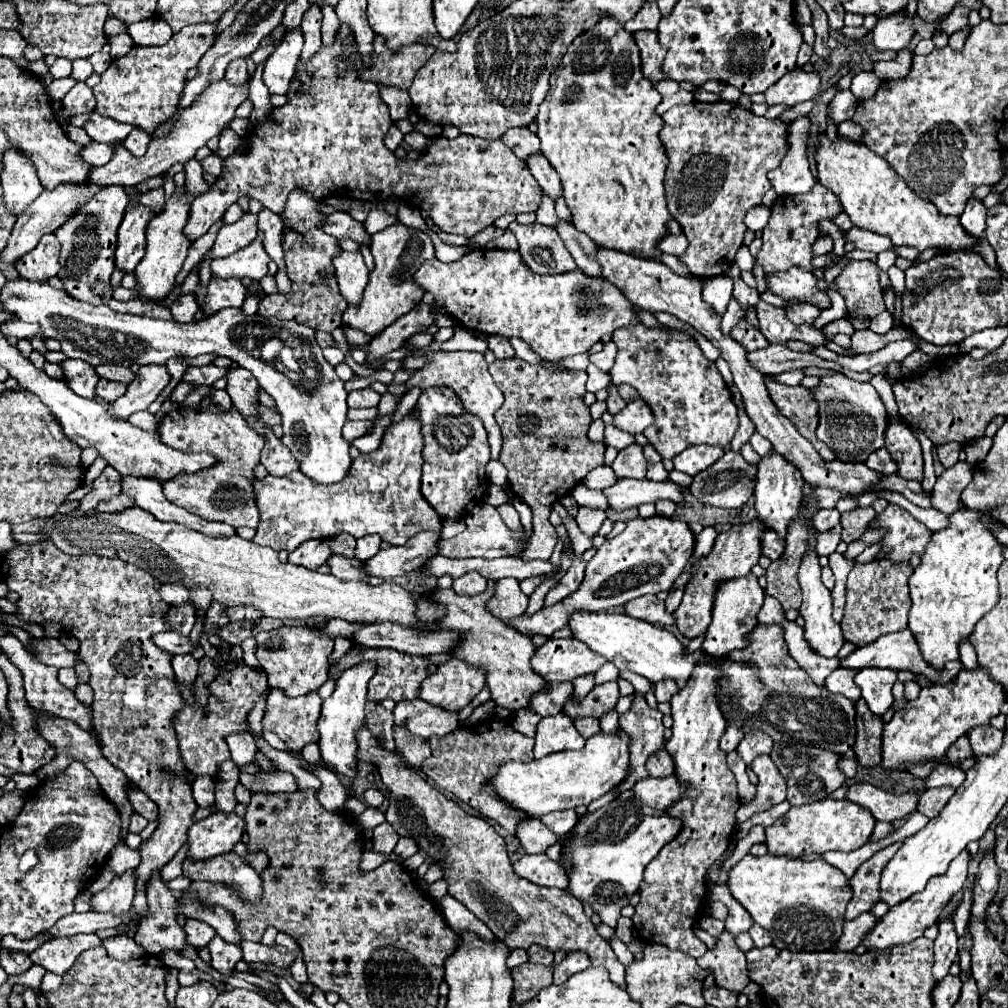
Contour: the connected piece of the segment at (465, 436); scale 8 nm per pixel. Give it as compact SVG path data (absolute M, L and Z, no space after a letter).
M427 388L415 404L415 416L423 424L423 476L421 494L443 518L465 518L483 500L487 488L485 466L489 462L487 432L477 416L465 410L453 388Z

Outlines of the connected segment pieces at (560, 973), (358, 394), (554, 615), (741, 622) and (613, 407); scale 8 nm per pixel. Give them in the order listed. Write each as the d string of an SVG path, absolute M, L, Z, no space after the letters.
M583 950L569 952L561 964L553 966L553 984L563 984L567 978L571 978L577 972L587 970L589 966L591 966L591 960L589 960L587 952L583 952Z
M365 388L365 390L355 390L349 394L347 398L347 404L349 408L371 408L371 406L377 406L379 404L379 394L371 388Z
M651 516L651 518L635 518L627 522L627 528L607 540L597 554L587 562L583 584L577 592L567 596L565 600L545 606L533 616L523 614L513 620L505 620L507 626L513 630L527 634L527 636L551 636L555 630L567 626L567 616L573 610L587 610L587 612L601 612L645 594L659 594L661 590L671 590L679 574L683 572L685 564L689 562L695 546L695 536L689 526L681 520L669 520L665 516Z
M751 572L743 578L721 580L717 584L717 592L715 592L715 600L713 600L713 620L709 624L701 650L715 660L723 660L725 656L729 656L729 652L733 652L737 648L747 648L747 636L759 624L757 614L763 606L763 600L765 600L765 592L759 586L757 576Z
M609 382L607 390L609 390L609 396L607 396L607 400L605 400L605 402L607 402L607 408L609 408L609 412L611 412L611 414L615 414L615 412L619 412L619 408L625 408L625 400L619 396L619 392L617 392L617 386Z

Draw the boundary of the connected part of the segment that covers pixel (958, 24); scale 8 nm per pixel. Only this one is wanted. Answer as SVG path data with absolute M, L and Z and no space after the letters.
M955 6L955 8L951 10L951 14L939 24L939 28L943 28L943 30L951 36L955 30L967 26L967 14L969 14L969 8L965 8L965 6Z

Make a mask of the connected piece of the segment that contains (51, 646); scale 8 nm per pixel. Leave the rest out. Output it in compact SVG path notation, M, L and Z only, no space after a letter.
M35 638L33 646L37 650L37 658L55 668L73 668L81 658L77 652L69 652L59 640L51 638Z

